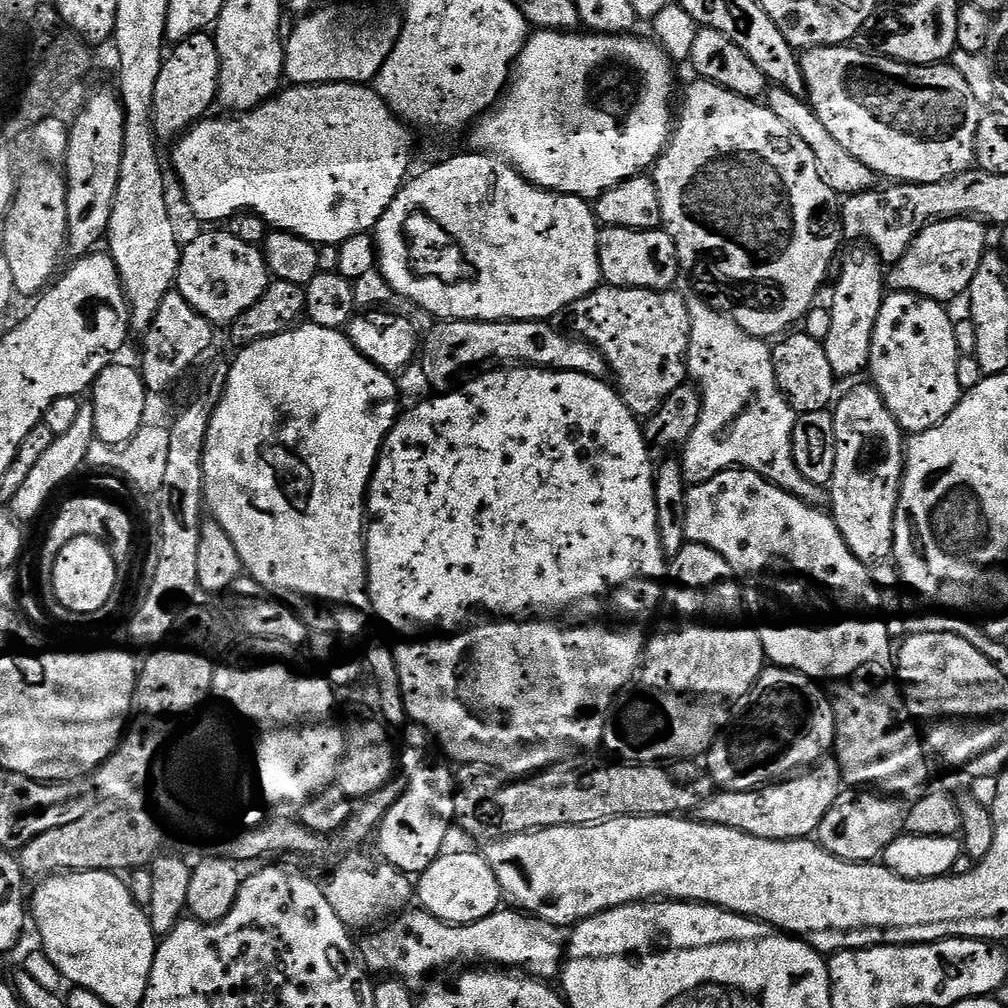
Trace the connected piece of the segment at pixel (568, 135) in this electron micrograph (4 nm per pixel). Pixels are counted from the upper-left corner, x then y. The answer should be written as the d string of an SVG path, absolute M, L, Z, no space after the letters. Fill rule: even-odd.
M536 30L529 35L527 44L516 59L515 69L510 83L503 96L491 110L484 113L471 125L471 147L477 152L489 156L497 156L511 164L524 179L544 188L547 192L561 192L564 196L577 196L589 202L595 202L606 190L626 182L630 178L647 173L655 165L656 160L668 147L668 141L674 127L674 97L676 92L676 76L672 73L673 61L660 49L660 45L651 39L639 40L636 34L584 34L575 32L549 32Z

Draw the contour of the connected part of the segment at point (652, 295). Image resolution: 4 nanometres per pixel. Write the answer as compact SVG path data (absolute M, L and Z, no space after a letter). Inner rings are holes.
M601 286L586 294L586 298L578 298L570 315L571 331L604 356L616 391L637 418L653 416L666 397L685 383L692 327L690 310L686 310L679 291Z

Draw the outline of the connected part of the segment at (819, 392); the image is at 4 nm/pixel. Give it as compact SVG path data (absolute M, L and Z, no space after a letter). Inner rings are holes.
M796 330L793 336L785 340L777 339L771 345L774 374L781 394L788 399L788 405L793 412L823 412L833 407L837 399L836 384L838 377L830 370L830 358L826 358L823 343L802 330Z

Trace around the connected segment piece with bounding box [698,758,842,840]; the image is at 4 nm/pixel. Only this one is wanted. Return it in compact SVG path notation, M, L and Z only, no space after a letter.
M825 758L791 778L765 784L751 792L717 791L698 809L698 819L702 824L726 826L754 838L803 840L818 830L822 818L826 818L826 810L834 806L841 791L840 762L835 758Z

